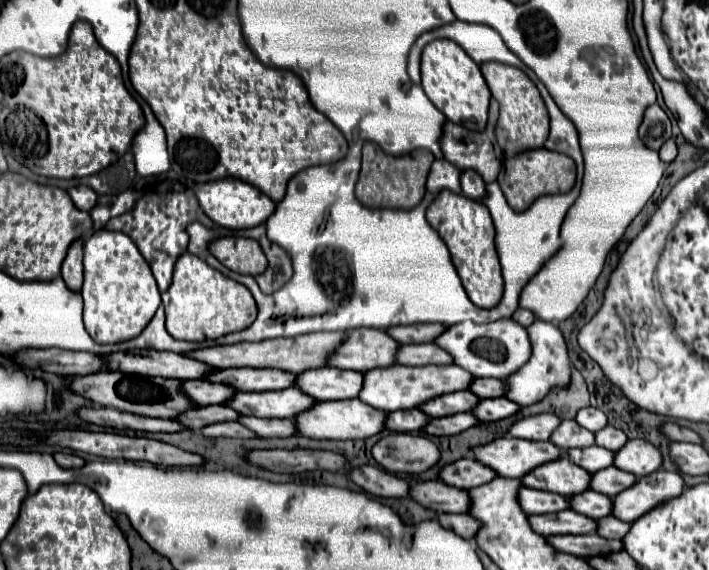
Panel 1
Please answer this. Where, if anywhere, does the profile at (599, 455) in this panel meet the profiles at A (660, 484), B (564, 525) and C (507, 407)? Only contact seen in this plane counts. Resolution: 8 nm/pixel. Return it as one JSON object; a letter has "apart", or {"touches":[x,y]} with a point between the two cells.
{"A":"apart","B":"apart","C":"apart"}

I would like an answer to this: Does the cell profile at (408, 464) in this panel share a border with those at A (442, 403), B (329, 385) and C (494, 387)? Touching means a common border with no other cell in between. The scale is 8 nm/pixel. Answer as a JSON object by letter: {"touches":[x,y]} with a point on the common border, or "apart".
{"A":"apart","B":"apart","C":"apart"}

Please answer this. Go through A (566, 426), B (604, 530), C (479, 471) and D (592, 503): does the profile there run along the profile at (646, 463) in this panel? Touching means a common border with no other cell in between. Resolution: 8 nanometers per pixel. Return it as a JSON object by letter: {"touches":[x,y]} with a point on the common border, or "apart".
{"A":"apart","B":"apart","C":"apart","D":"apart"}

